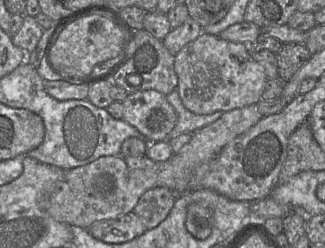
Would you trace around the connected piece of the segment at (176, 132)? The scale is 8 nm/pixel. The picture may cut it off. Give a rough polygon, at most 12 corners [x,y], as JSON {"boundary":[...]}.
{"boundary":[[177,87],[166,98],[177,114],[177,123],[164,141],[215,122],[224,113],[190,112]]}

